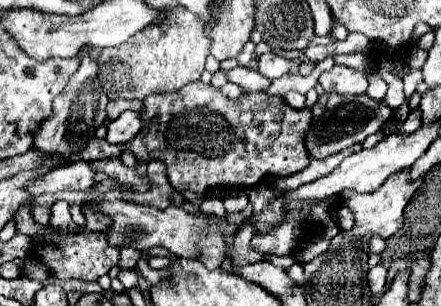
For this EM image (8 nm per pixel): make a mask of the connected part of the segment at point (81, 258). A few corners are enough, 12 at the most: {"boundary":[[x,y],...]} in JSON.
{"boundary":[[28,199],[16,231],[58,279],[96,281],[118,263],[102,233],[56,233],[34,223]]}

